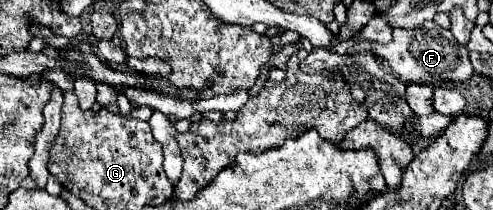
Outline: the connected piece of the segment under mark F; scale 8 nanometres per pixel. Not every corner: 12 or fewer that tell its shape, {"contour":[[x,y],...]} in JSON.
{"contour":[[435,21],[354,51],[389,61],[403,83],[465,83],[469,51]]}

